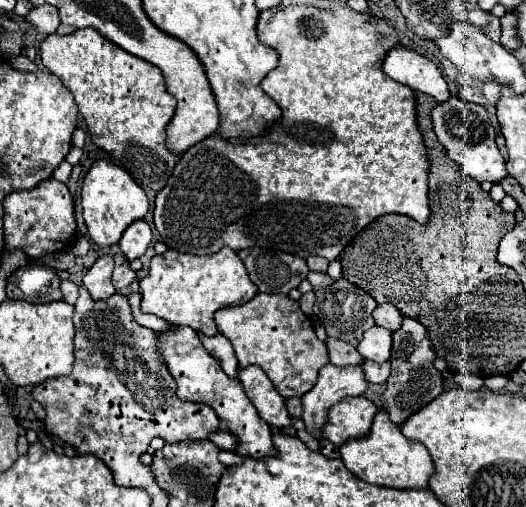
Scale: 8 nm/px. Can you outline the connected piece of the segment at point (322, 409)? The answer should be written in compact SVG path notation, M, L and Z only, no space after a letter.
M327 363L319 371L315 387L301 397L301 419L305 423L305 429L315 439L321 439L321 429L327 423L329 407L333 407L345 397L357 397L365 393L365 389L367 381L363 377L361 367L335 367Z

